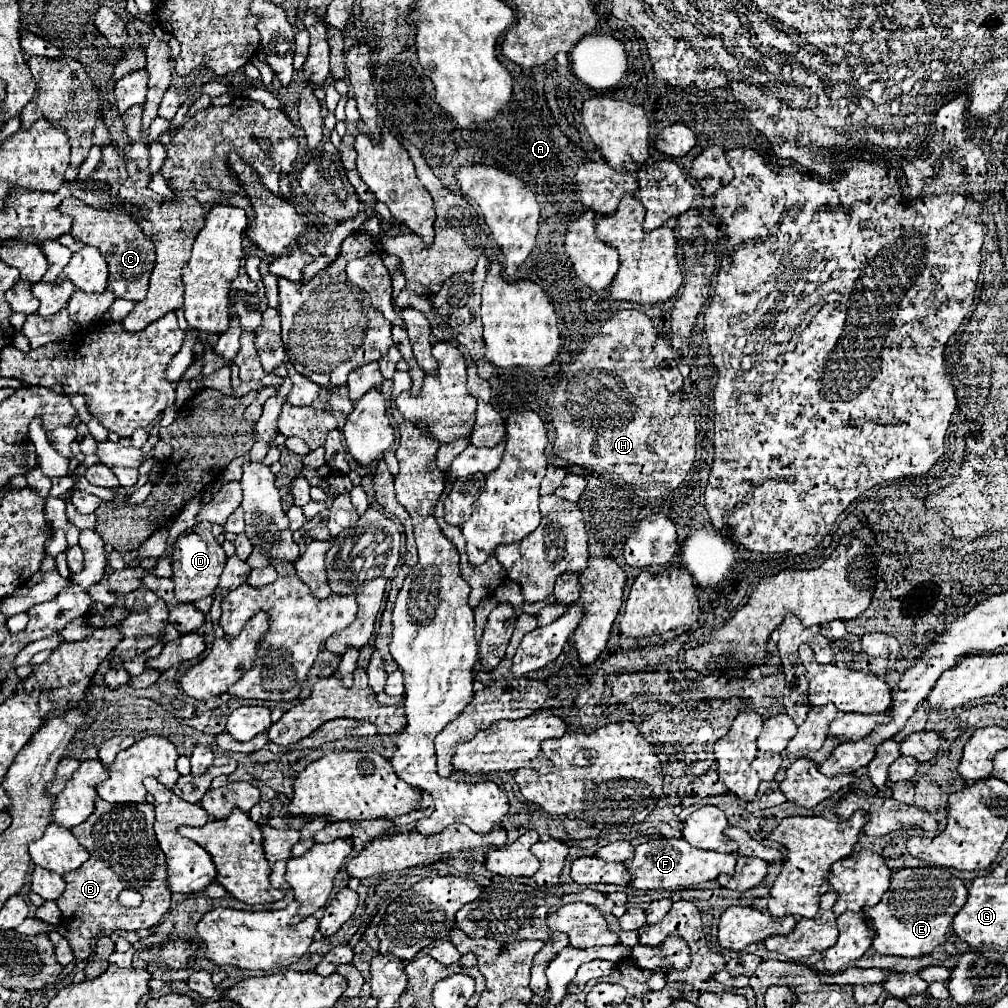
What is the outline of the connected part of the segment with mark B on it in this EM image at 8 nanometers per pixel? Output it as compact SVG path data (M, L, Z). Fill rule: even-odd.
M95 800L93 814L71 828L73 836L87 848L89 860L63 876L67 888L57 900L63 914L61 926L67 930L74 957L87 960L89 940L115 930L141 930L161 922L171 906L171 890L167 886L167 864L153 832L153 804L111 804ZM131 888L141 892L143 904L125 908L117 902L121 890Z

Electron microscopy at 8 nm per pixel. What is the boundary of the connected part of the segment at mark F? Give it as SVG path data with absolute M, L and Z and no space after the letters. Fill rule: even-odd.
M683 838L647 840L635 848L635 856L625 862L631 874L631 886L641 890L685 890L693 884L715 880L719 874L735 870L735 854L717 854L711 850L697 850Z

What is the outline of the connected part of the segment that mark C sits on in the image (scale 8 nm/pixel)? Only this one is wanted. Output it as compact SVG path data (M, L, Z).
M73 196L63 200L59 210L73 218L73 228L69 234L75 240L81 240L87 246L95 246L101 250L103 258L109 264L109 290L117 298L141 302L147 296L149 276L155 268L155 248L153 248L153 242L141 232L137 222L129 214L91 208Z

